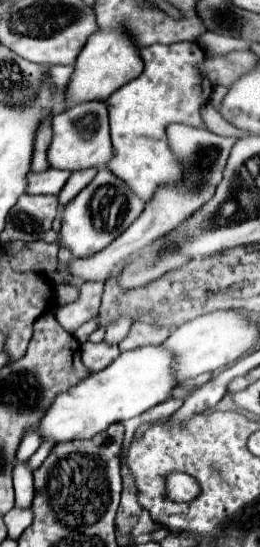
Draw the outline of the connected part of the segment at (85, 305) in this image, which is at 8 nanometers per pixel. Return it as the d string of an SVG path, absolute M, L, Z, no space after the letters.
M84 283L80 287L78 301L60 307L56 313L56 321L66 331L76 331L82 323L86 323L98 315L102 291L104 291L102 283Z

